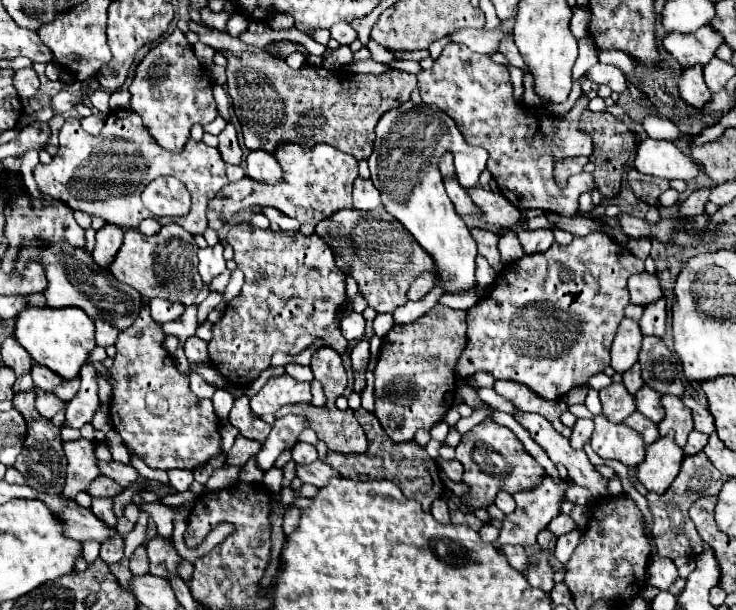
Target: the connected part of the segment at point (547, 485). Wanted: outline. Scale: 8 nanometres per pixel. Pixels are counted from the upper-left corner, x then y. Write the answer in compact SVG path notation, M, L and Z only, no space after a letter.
M546 475L542 479L540 487L534 487L532 491L520 491L520 493L516 493L516 495L514 495L516 511L510 513L510 515L506 515L496 545L504 545L504 543L522 545L522 547L534 545L534 543L536 543L536 535L538 535L542 529L546 529L546 525L548 525L556 515L560 515L560 507L562 507L562 503L564 503L564 493L566 493L568 487L570 487L568 481L556 483L552 477Z

